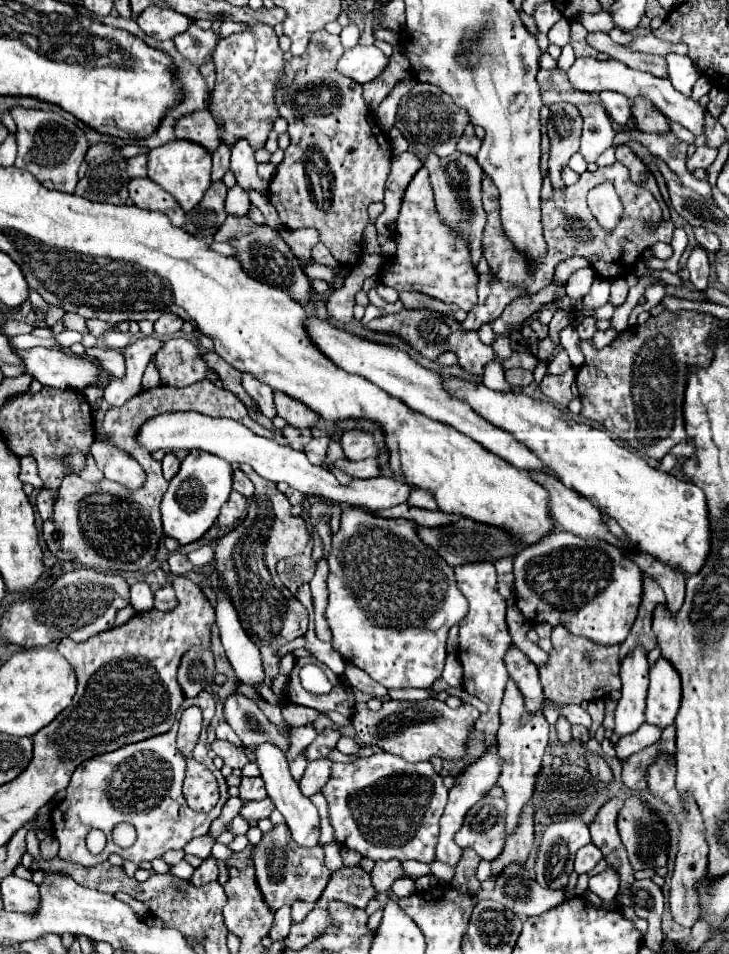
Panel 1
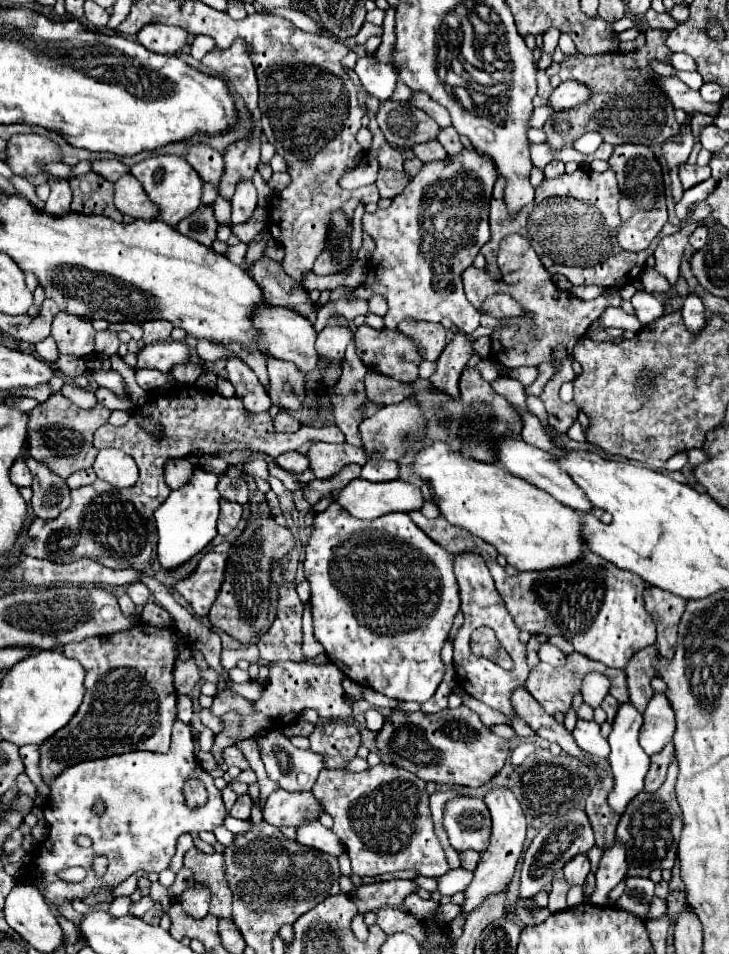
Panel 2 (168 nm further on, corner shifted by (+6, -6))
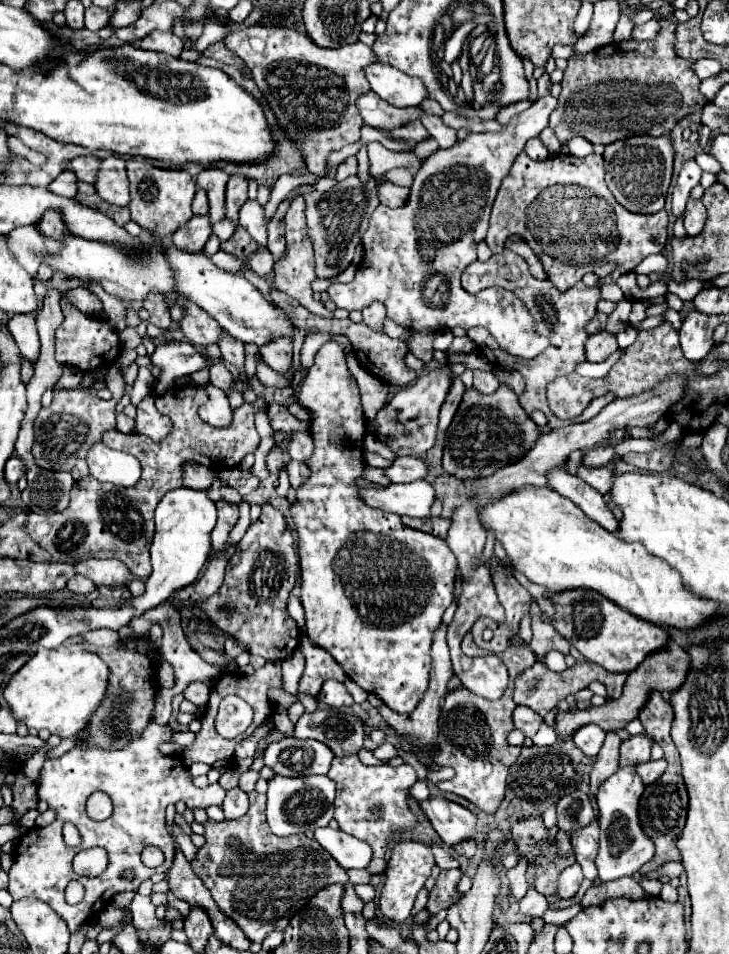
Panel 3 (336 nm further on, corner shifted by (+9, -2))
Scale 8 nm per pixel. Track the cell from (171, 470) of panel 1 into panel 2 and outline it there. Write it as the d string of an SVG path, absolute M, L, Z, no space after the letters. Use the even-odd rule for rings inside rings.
M174 459L166 463L166 483L170 483L170 489L180 489L182 485L190 483L192 473L198 465L190 463L188 459Z

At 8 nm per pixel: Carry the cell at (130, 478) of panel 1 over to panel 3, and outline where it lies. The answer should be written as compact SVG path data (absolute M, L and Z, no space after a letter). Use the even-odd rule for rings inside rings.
M95 443L89 449L87 465L95 479L107 481L119 487L131 487L141 477L141 465L135 457L123 451L109 449L103 443Z

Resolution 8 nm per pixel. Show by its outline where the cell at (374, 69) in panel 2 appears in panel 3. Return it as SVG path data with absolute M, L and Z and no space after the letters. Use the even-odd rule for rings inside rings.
M371 63L363 71L371 85L371 91L375 91L383 101L395 107L417 107L427 97L421 79L409 77L393 65Z

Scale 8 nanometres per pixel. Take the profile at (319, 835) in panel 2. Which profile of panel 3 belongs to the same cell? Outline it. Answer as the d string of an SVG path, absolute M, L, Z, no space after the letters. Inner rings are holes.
M321 827L315 829L315 841L327 849L343 869L363 869L371 861L371 847L357 837L351 837L339 829Z

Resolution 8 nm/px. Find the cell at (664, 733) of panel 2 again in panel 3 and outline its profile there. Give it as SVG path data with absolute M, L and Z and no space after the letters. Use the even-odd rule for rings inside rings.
M631 735L621 743L621 763L649 761L649 753L653 745L655 745L655 739L651 739L649 735Z

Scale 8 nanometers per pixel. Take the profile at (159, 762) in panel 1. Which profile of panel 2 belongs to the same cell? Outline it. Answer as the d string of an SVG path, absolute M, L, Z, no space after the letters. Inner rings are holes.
M174 721L168 753L130 751L104 759L82 761L64 769L64 773L50 781L50 799L44 805L44 819L50 825L50 833L48 839L40 841L36 849L30 851L26 875L16 883L36 885L44 899L56 907L64 901L82 901L92 897L96 889L118 887L138 871L162 873L168 869L176 851L176 841L182 833L212 831L222 825L224 817L226 807L222 793L214 787L212 777L196 763L190 725ZM188 779L202 781L208 791L206 805L194 807L194 811L190 811L184 799L184 783ZM96 799L104 799L106 803L106 811L102 815L92 811ZM82 833L92 839L90 849L76 845L76 837ZM96 855L106 855L110 861L104 877L92 875L92 857ZM68 867L82 867L90 875L78 883L68 883L60 879L60 871Z

